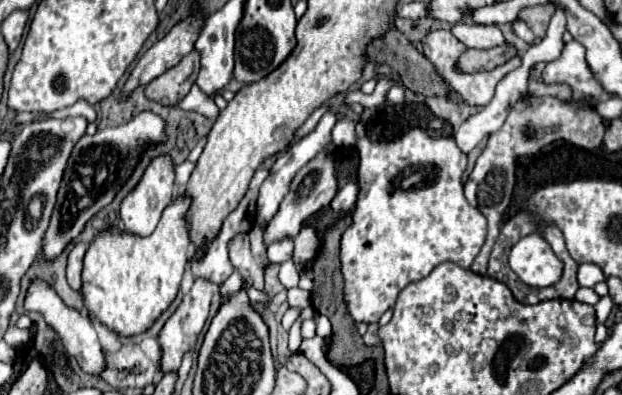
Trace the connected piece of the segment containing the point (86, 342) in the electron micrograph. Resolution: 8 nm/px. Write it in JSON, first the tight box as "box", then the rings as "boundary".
{"box":[25,280,107,376],"boundary":[[[35,280],[35,282],[31,284],[29,294],[27,294],[27,298],[25,298],[25,308],[27,308],[27,310],[41,312],[41,314],[45,316],[47,324],[49,324],[53,330],[57,330],[59,338],[63,340],[65,350],[67,350],[71,356],[77,358],[77,362],[79,362],[79,366],[83,368],[83,372],[93,374],[93,376],[101,376],[103,368],[107,368],[105,352],[103,352],[103,348],[101,348],[99,336],[97,336],[97,332],[95,332],[95,328],[93,328],[93,324],[91,324],[89,318],[83,318],[77,310],[67,308],[67,306],[63,304],[63,300],[55,294],[55,290],[53,290],[49,284],[41,282],[41,280]]]}

